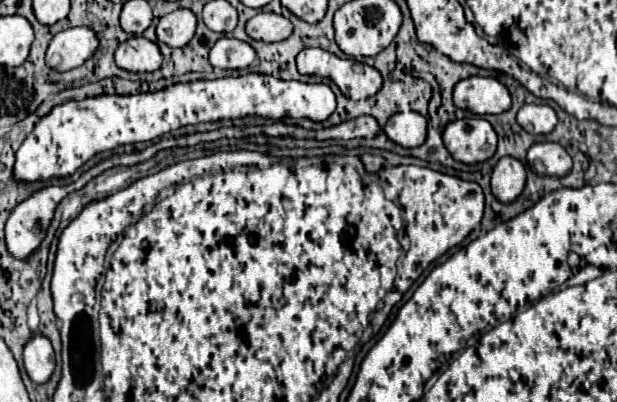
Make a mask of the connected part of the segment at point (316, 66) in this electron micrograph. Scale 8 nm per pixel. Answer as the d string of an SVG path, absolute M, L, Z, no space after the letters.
M321 48L301 50L297 56L297 70L299 74L329 78L337 84L341 94L351 100L371 98L383 86L381 74L377 74L377 70L371 66L357 60L341 60Z

